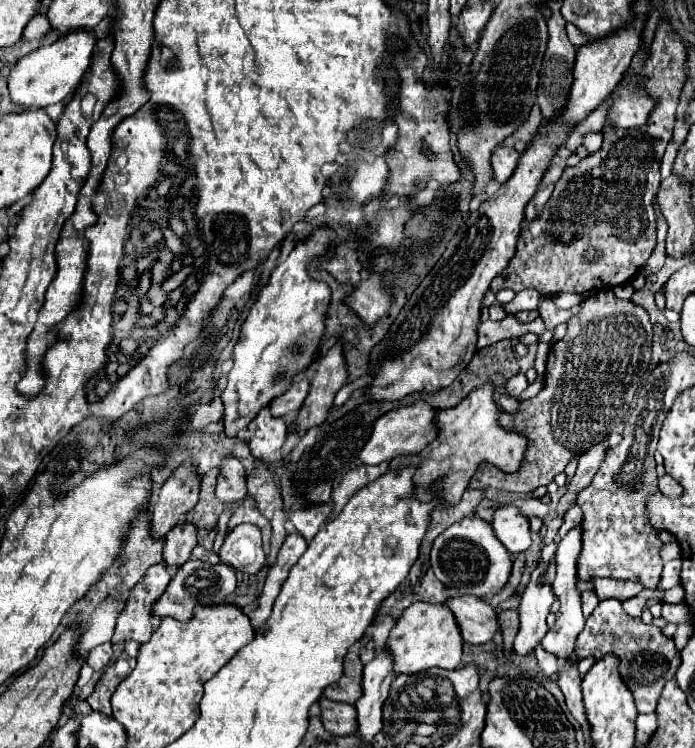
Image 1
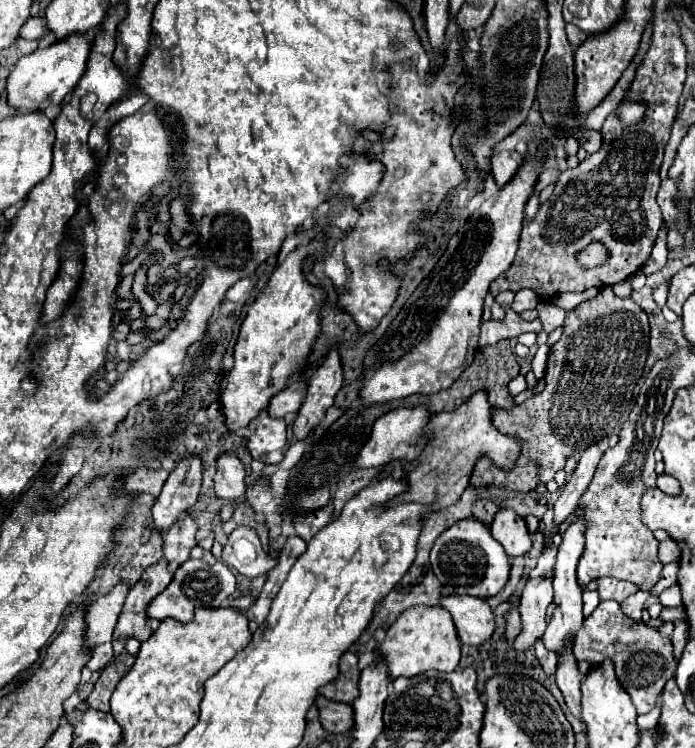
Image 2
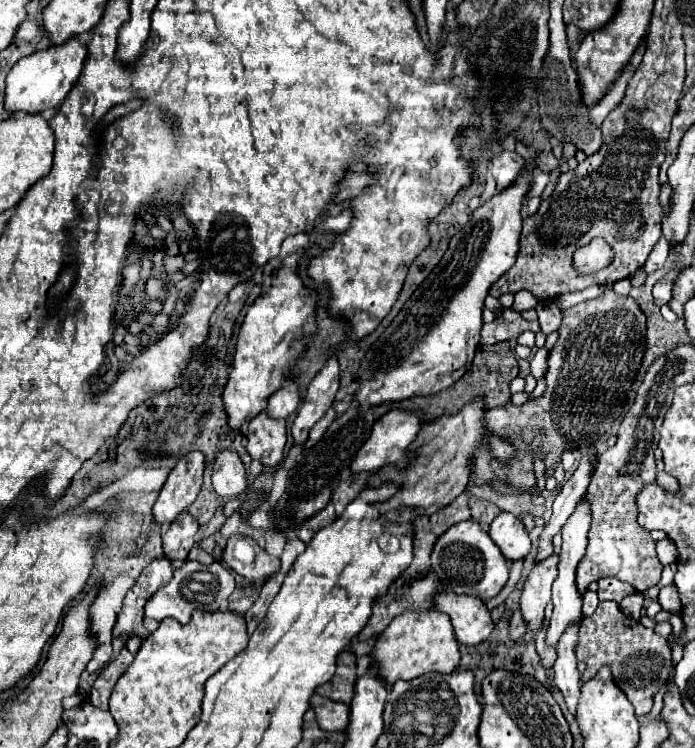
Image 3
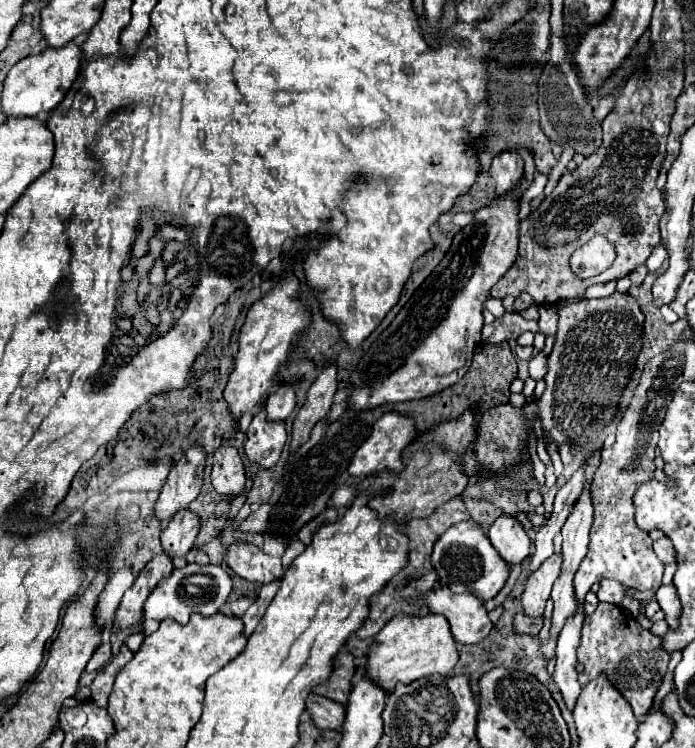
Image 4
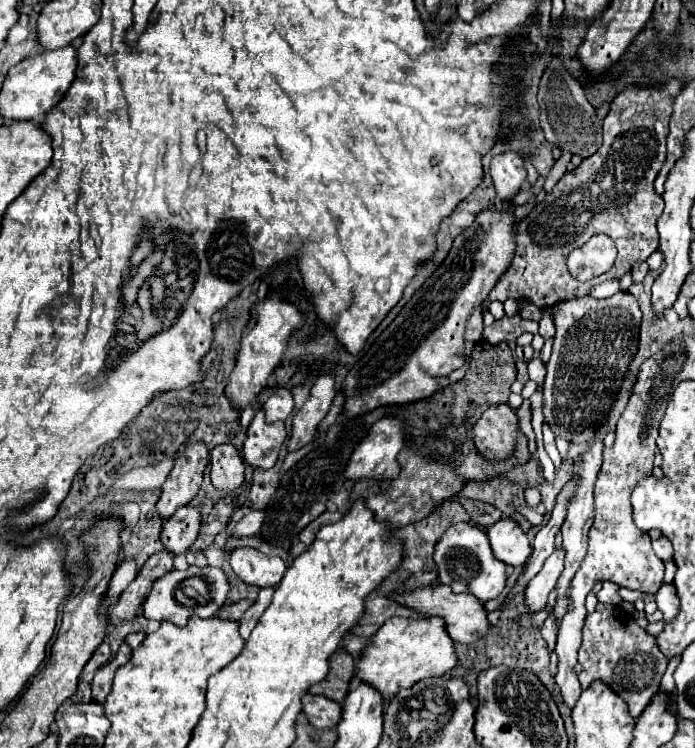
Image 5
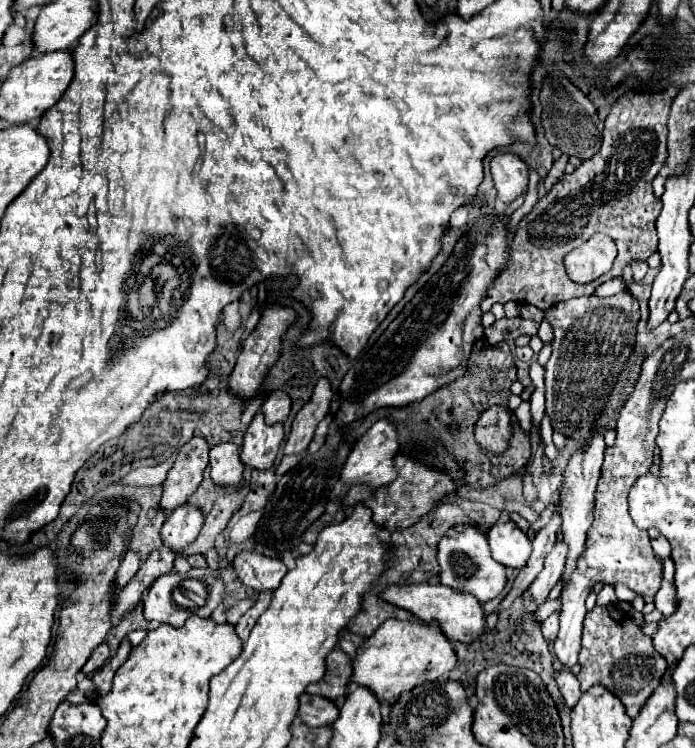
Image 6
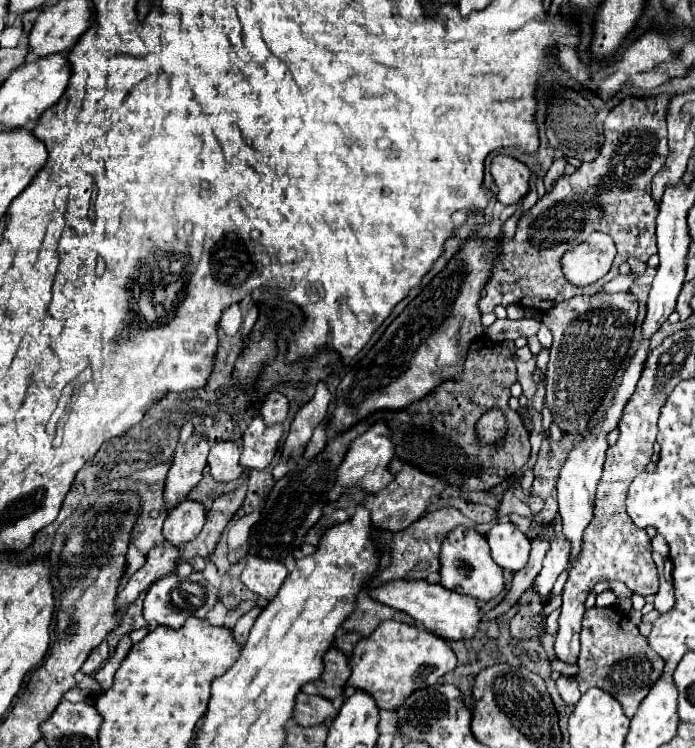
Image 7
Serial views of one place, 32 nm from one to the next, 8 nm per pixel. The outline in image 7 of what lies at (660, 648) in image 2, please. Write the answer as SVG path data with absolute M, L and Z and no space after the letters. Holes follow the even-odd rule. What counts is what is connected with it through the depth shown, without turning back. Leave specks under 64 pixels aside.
M614 606L608 608L590 608L584 612L582 630L580 630L580 656L578 656L578 672L574 680L584 694L592 686L608 692L616 698L628 718L634 716L636 708L648 694L648 688L658 680L664 662L656 652L652 652L646 644L646 638L638 632L638 626L630 622L630 618L616 610Z

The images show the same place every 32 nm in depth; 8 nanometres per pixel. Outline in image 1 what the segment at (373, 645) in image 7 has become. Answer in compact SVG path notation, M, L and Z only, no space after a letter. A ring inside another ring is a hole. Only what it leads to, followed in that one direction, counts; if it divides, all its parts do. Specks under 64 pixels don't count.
M416 602L402 612L396 620L396 626L390 630L390 636L384 644L394 662L394 674L418 674L428 668L454 670L460 666L462 656L462 636L460 628L452 618L452 612L444 604L426 604Z

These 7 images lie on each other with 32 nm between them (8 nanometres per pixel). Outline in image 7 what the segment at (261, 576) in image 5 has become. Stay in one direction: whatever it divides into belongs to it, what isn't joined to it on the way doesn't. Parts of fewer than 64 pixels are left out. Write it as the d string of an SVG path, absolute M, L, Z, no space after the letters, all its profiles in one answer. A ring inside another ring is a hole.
M246 556L248 562L242 570L242 582L260 598L272 600L286 578L286 568L274 560L260 560L258 556Z

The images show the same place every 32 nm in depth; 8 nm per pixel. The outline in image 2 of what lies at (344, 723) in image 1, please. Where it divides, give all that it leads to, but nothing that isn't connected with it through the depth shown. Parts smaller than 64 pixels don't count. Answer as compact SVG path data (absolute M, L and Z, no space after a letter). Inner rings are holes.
M316 696L314 700L316 708L318 708L318 720L322 724L324 730L328 732L348 732L348 728L352 726L352 706L350 704L342 704L342 702L332 702L324 696Z

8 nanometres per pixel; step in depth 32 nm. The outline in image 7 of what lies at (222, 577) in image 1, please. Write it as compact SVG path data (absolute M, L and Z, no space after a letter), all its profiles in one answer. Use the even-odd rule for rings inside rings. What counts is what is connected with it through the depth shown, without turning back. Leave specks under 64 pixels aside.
M192 572L186 578L180 576L164 576L160 580L156 580L146 598L144 598L144 620L156 622L160 626L168 626L168 628L182 628L184 622L188 618L204 618L216 604L218 600L218 590L202 576L202 572Z

